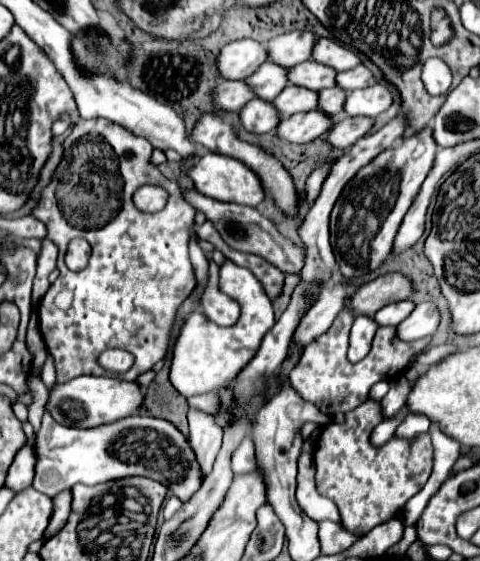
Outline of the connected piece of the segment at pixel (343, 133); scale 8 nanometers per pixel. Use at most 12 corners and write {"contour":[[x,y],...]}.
{"contour":[[338,118],[326,142],[346,150],[366,136],[372,118]]}

